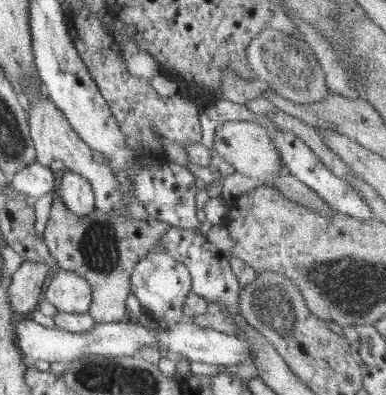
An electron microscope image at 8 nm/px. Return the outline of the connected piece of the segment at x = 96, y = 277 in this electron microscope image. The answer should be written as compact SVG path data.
M53 199L50 216L43 232L46 247L55 260L57 270L70 270L87 279L92 289L89 314L97 323L116 323L129 318L126 297L131 293L131 275L134 266L157 246L162 234L170 228L154 218L134 220L110 217L106 220L102 211L94 211L86 217L78 217L63 203Z

